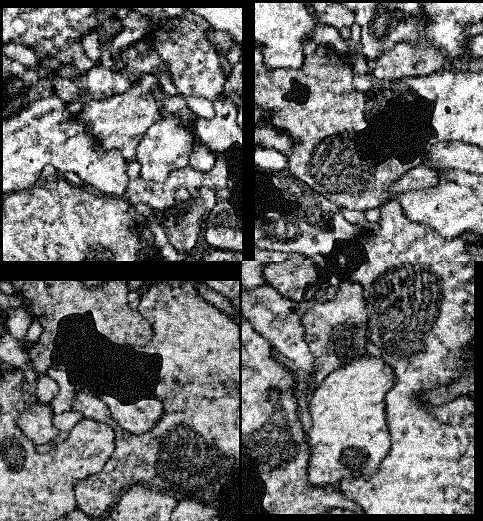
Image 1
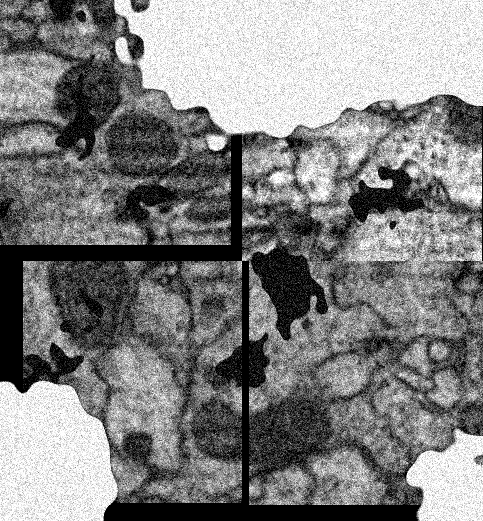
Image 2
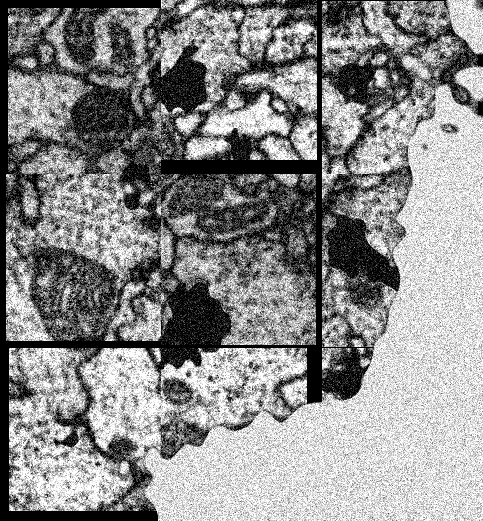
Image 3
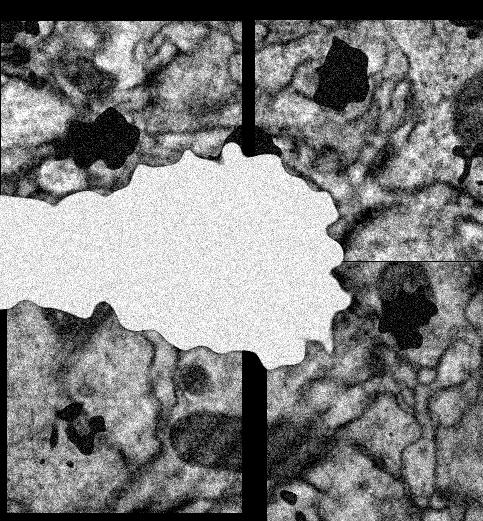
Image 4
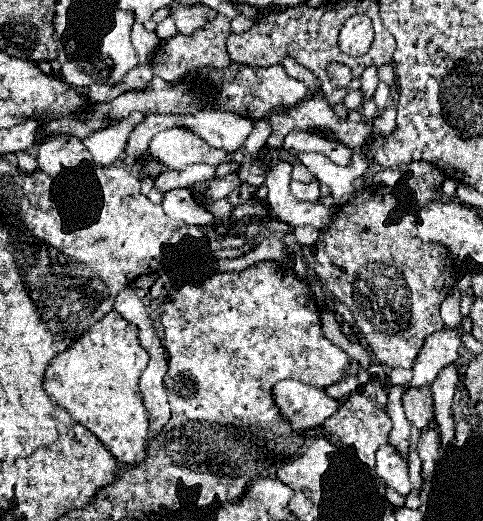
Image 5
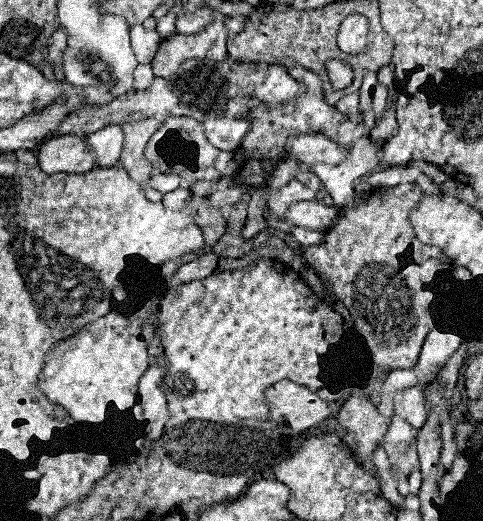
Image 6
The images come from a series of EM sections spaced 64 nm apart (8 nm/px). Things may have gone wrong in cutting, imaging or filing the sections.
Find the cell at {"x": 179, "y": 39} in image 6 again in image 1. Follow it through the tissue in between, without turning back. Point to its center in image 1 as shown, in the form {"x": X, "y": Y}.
{"x": 337, "y": 154}

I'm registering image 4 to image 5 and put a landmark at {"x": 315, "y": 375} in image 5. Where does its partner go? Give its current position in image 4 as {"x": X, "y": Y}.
{"x": 340, "y": 376}

